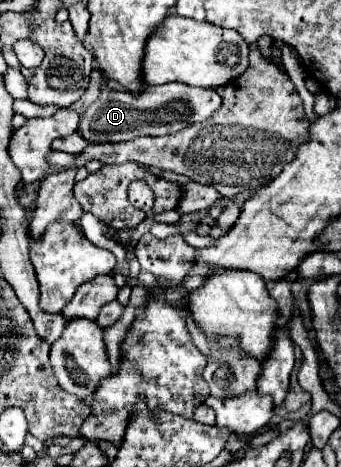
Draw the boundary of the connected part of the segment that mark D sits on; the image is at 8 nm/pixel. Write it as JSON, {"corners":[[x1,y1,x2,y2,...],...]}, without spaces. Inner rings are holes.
{"corners":[[102,75,100,97,86,109,80,119,78,133,88,143,118,143,130,141,142,135,168,135,182,131,186,125,200,123,212,115,220,107,220,95,214,89,202,87,188,87,184,83,164,83,146,87,140,95,132,93,118,93,112,91]]}

